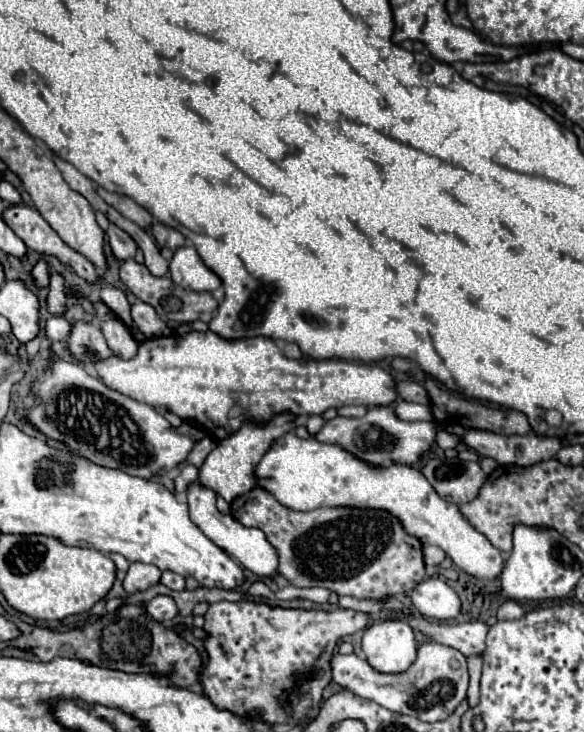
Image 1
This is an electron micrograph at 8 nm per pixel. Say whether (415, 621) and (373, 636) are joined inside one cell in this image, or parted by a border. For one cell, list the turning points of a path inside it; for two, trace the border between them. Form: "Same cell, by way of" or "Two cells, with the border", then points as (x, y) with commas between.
Two cells, with the border (376, 620), (379, 622), (389, 620), (406, 622), (408, 623), (408, 625), (410, 625), (410, 627), (412, 627), (412, 629), (417, 634)

